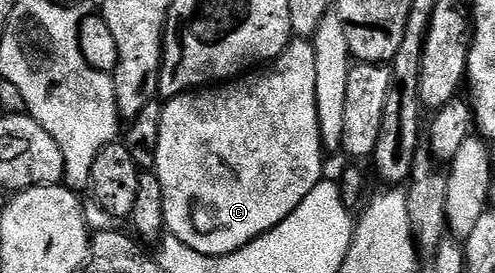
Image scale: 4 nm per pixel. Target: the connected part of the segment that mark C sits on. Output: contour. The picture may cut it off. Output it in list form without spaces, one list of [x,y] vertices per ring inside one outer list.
[[[298,37],[291,41],[282,50],[281,55],[265,69],[243,74],[241,77],[235,77],[221,85],[207,85],[201,89],[191,89],[185,95],[177,95],[163,106],[160,117],[160,149],[156,149],[156,165],[153,170],[163,189],[165,230],[180,241],[184,241],[184,245],[196,249],[196,253],[230,255],[254,239],[259,239],[261,235],[268,233],[276,225],[280,225],[280,221],[284,221],[284,217],[292,214],[296,205],[300,205],[300,201],[304,201],[304,197],[308,197],[308,193],[312,193],[312,189],[324,178],[322,155],[324,156],[324,148],[316,105],[316,53],[313,42]]]

